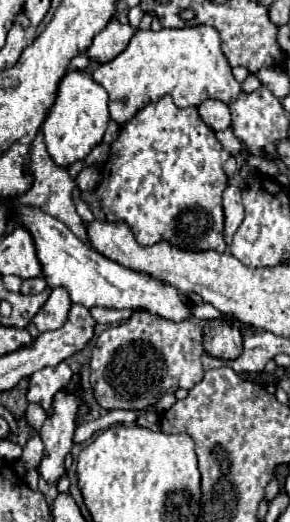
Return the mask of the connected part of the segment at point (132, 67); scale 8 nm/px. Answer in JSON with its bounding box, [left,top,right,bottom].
[91,26,241,126]

